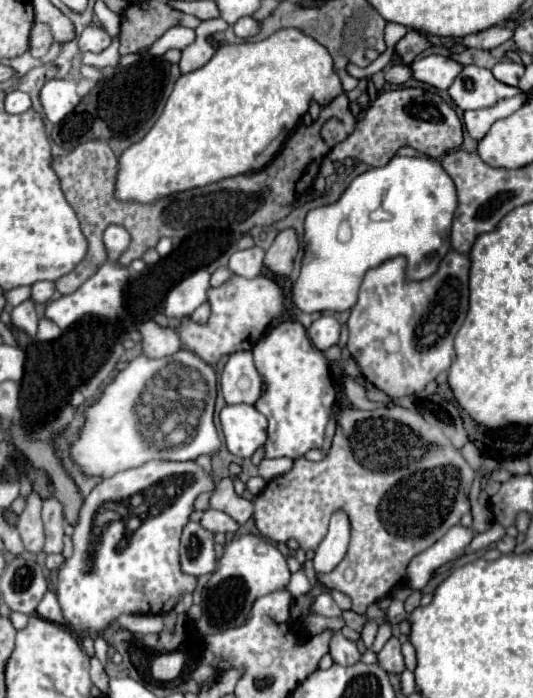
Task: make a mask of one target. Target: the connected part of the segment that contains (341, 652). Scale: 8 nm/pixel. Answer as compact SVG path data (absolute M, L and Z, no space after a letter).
M336 633L332 643L330 643L330 655L334 659L334 663L338 665L354 665L360 661L360 653L356 649L356 645L352 641L348 641L342 633Z

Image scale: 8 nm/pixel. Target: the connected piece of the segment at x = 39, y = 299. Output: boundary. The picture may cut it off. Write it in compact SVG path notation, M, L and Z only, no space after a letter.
M38 281L32 285L32 301L34 303L48 303L54 297L54 283L52 281Z

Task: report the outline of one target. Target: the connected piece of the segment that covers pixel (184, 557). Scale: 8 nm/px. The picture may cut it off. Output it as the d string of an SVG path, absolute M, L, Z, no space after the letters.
M192 521L184 527L180 539L180 561L182 571L188 575L206 575L216 569L216 551L214 551L214 533L208 533L198 521Z

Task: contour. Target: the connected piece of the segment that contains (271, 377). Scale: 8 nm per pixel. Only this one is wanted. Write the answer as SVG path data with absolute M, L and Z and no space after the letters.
M284 321L276 327L272 327L252 349L254 355L254 363L258 373L262 375L262 379L266 381L268 389L266 393L256 401L256 409L260 413L266 415L268 419L268 441L264 445L264 457L266 459L274 459L274 457L290 457L290 459L298 459L302 455L306 455L310 449L318 449L322 447L324 441L324 427L328 423L328 415L330 415L330 405L336 401L336 391L334 385L330 381L330 373L328 373L328 361L324 357L322 351L318 351L308 335L306 329L296 323L296 321Z

